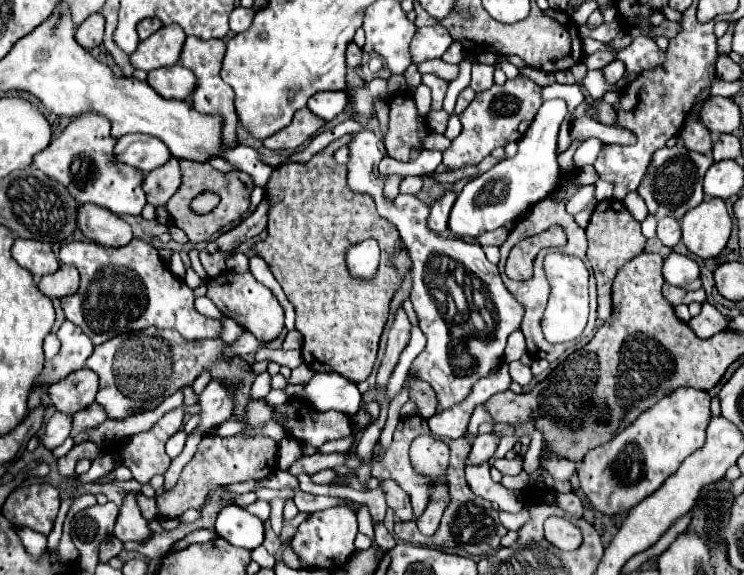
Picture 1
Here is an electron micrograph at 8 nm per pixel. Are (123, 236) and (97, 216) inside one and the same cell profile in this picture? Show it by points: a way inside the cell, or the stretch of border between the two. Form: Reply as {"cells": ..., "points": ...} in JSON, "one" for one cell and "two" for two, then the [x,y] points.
{"cells":"one","points":[[111,227]]}

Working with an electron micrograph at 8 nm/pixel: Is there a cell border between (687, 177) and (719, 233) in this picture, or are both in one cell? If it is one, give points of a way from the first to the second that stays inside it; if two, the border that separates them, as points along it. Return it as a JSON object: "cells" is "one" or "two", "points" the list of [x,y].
{"cells":"two","points":[[680,220],[689,209],[700,205],[705,197]]}

